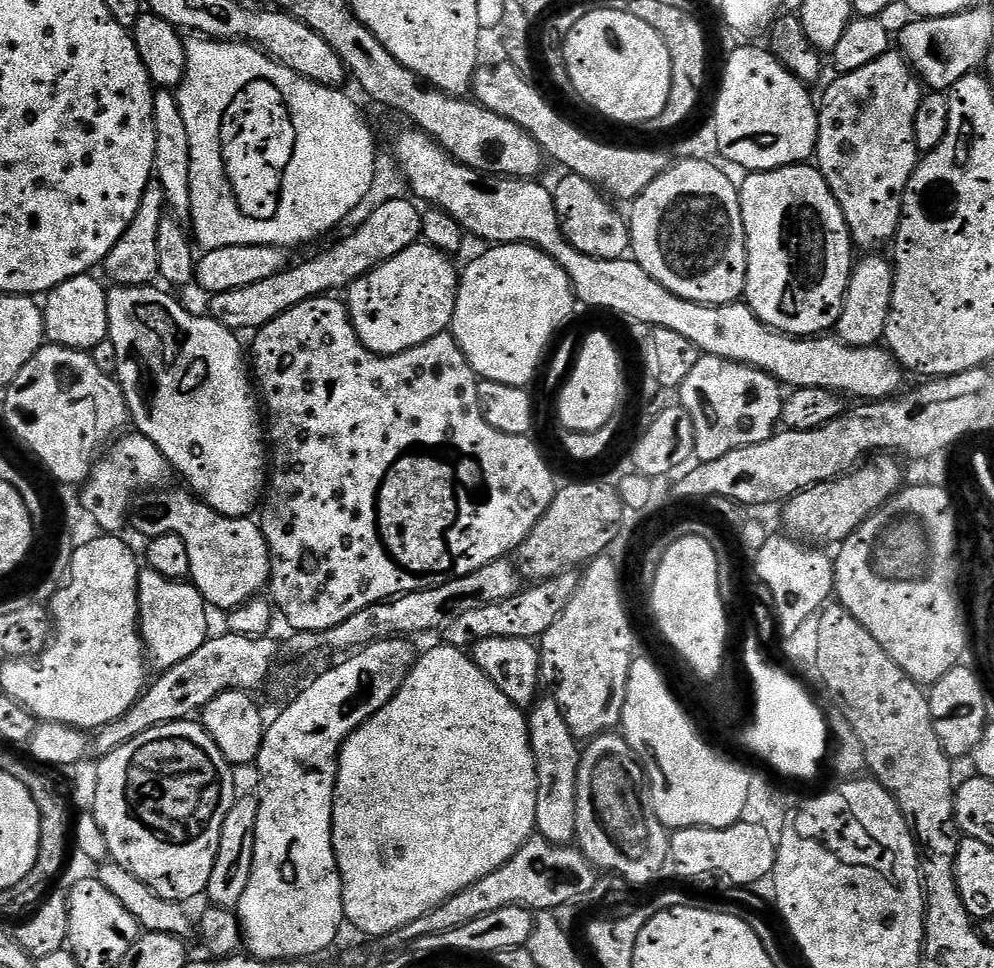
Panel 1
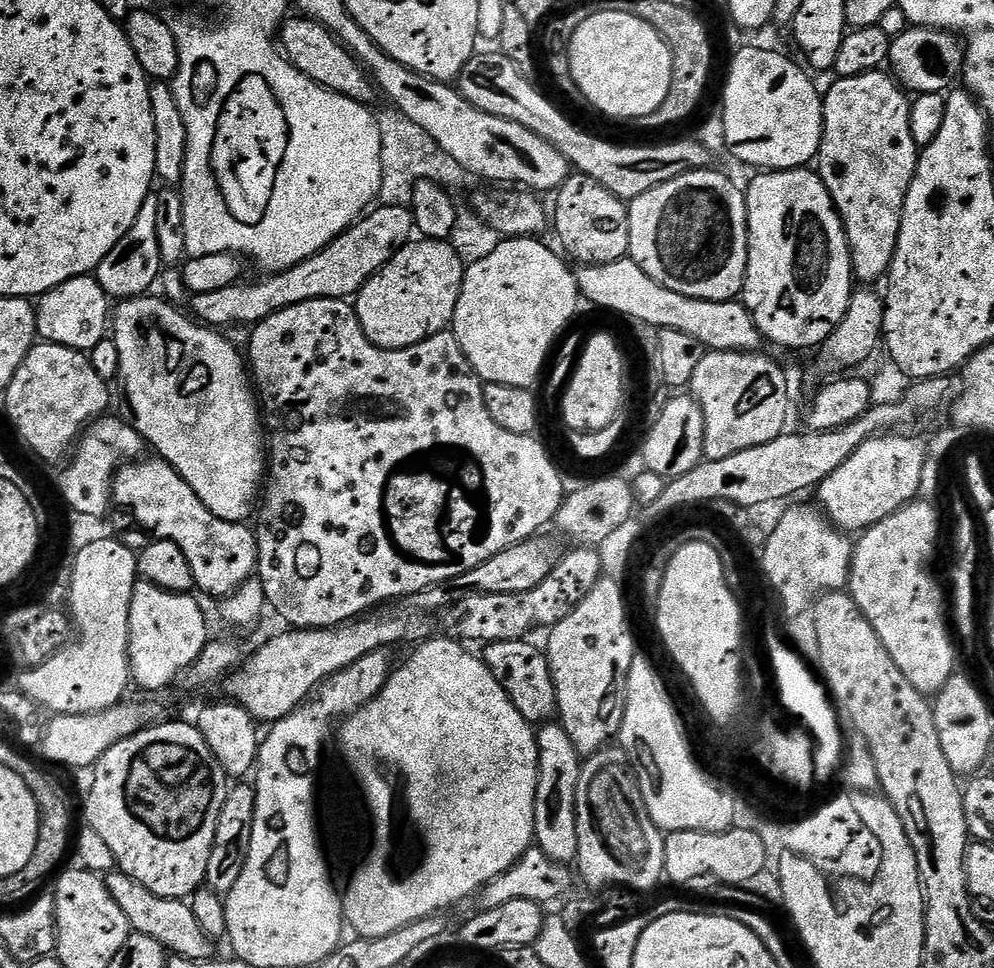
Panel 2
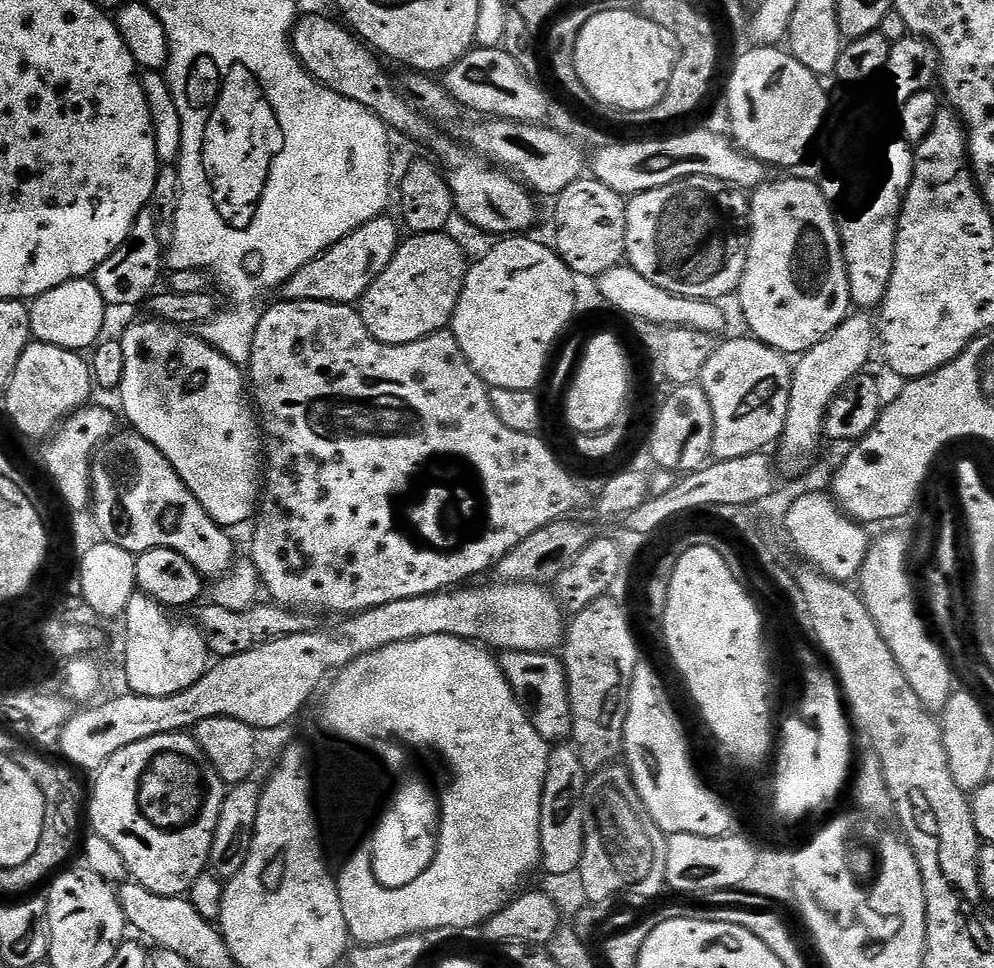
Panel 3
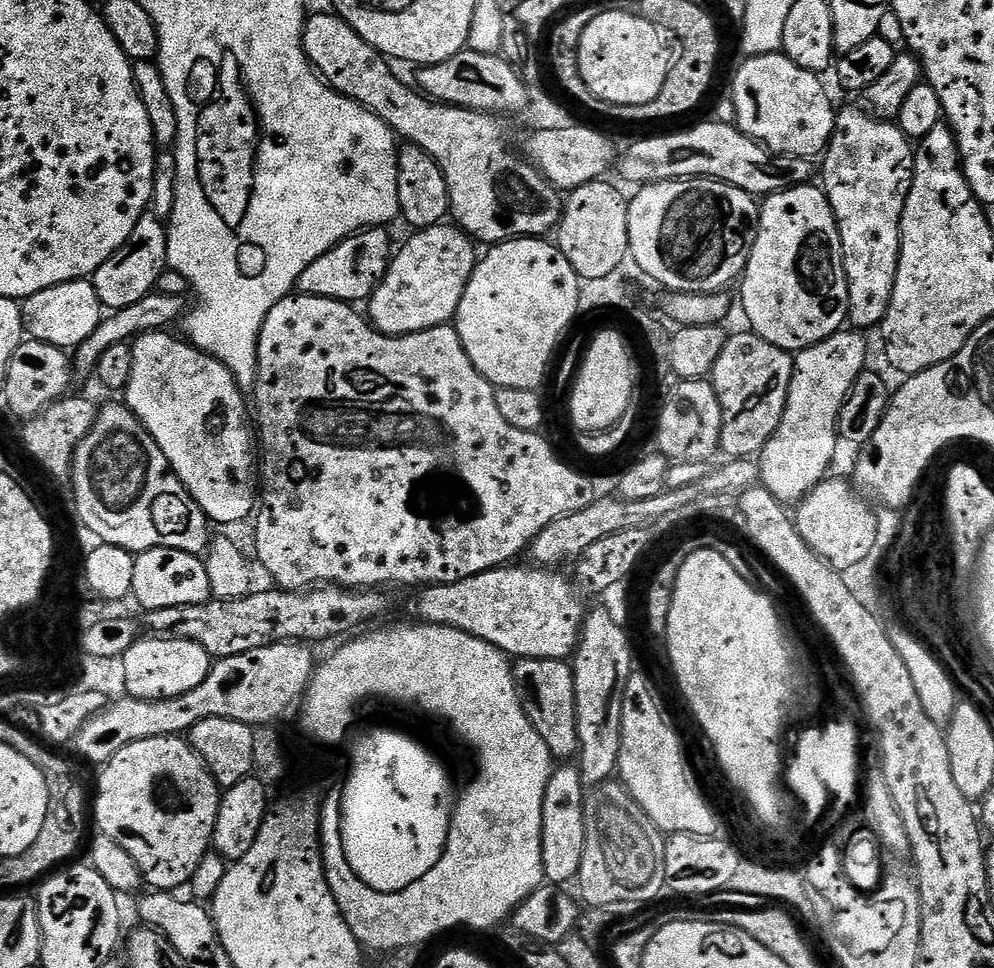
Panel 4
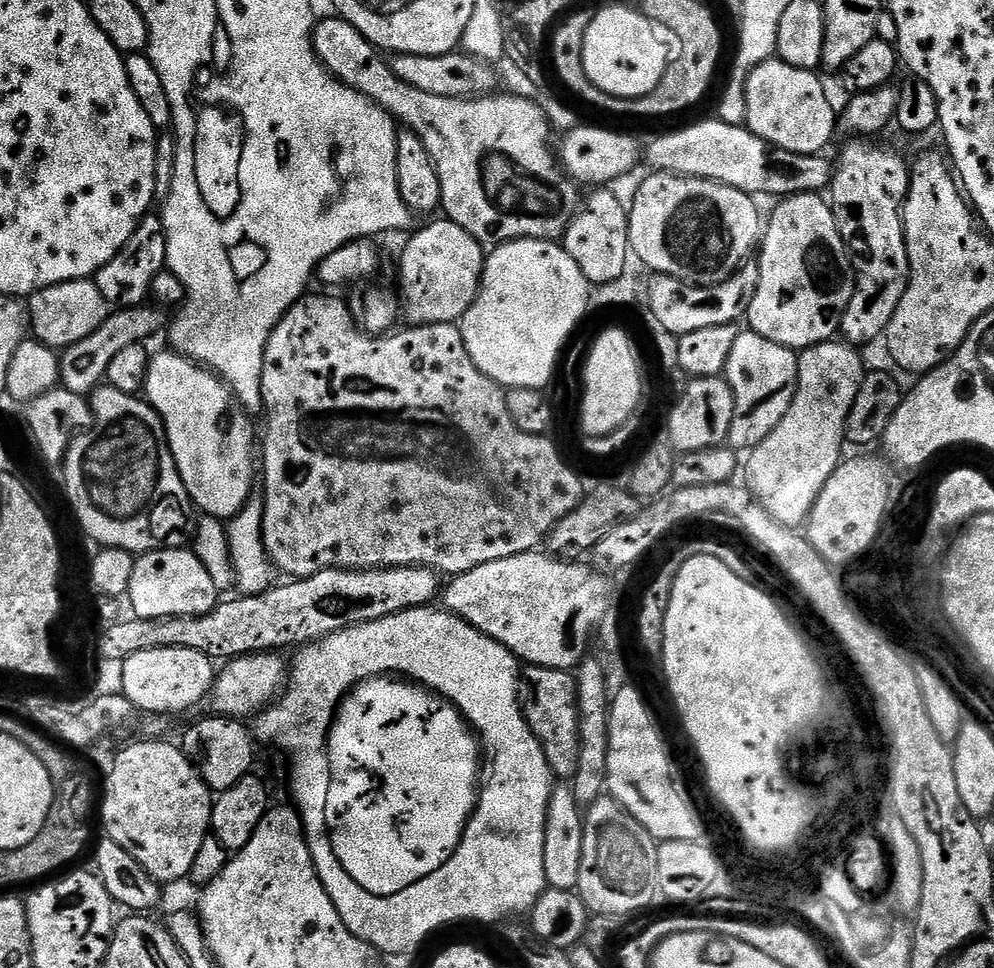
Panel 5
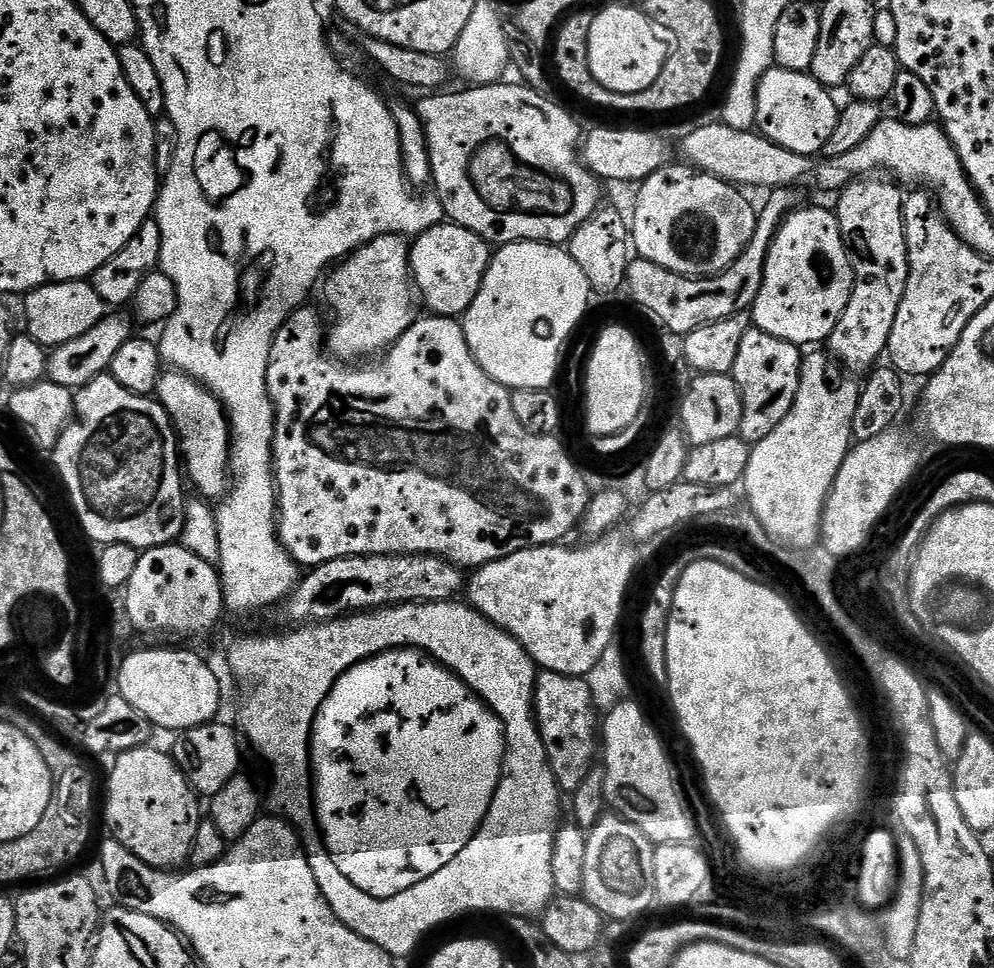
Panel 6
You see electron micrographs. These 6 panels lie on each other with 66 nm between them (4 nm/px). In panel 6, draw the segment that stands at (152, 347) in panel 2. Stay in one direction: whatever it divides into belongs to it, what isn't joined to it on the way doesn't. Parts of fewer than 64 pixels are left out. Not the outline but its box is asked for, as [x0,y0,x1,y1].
[154,370,230,498]

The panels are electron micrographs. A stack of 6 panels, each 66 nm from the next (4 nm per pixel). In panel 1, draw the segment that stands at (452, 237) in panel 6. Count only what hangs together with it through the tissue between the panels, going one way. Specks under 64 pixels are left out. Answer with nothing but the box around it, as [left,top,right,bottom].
[346,242,461,356]

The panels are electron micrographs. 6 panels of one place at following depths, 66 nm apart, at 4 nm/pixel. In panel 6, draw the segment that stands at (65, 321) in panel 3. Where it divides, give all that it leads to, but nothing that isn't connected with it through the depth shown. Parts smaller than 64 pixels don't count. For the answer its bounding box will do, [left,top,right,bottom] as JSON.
[23,280,106,350]

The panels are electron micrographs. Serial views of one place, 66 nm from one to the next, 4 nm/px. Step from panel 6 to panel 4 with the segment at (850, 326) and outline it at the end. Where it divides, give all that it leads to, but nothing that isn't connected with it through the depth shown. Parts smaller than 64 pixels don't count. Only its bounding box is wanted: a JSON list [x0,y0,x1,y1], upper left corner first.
[822,107,914,330]

